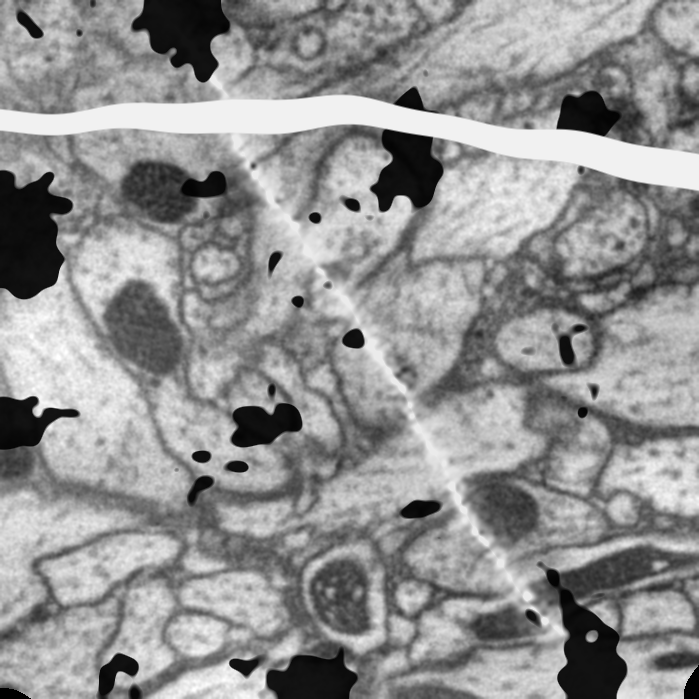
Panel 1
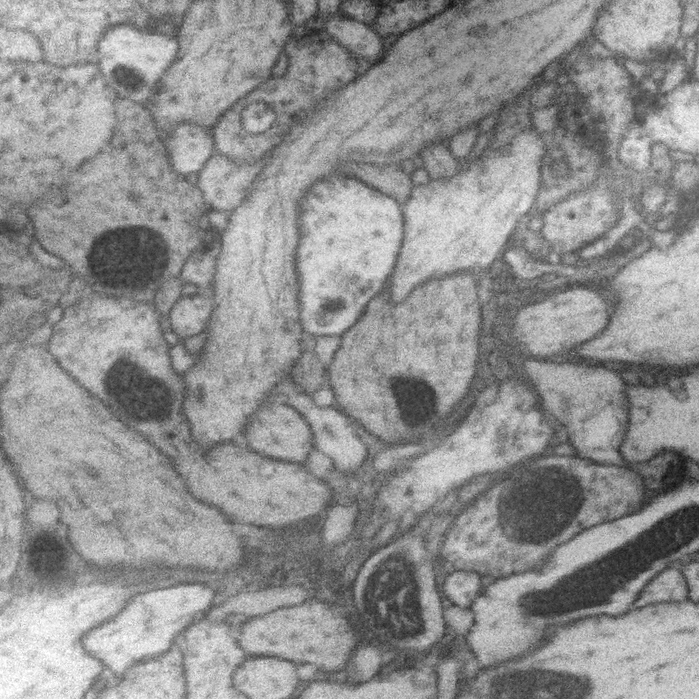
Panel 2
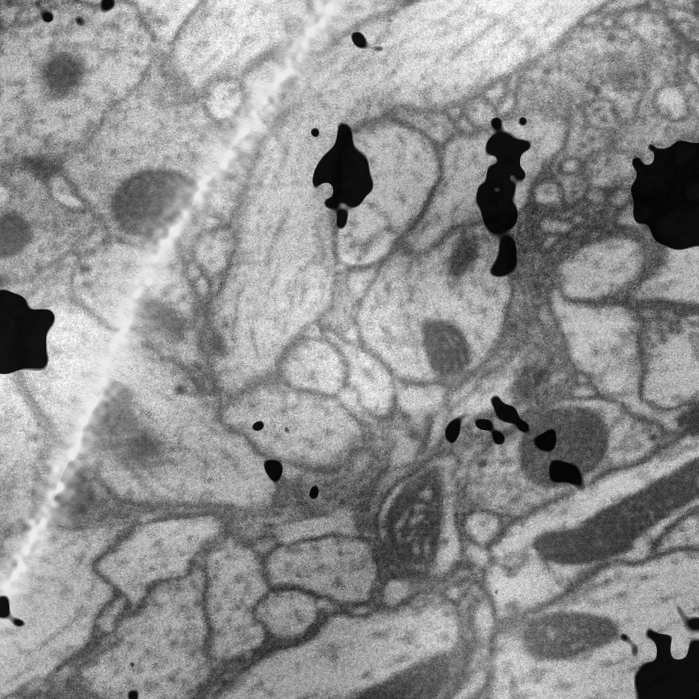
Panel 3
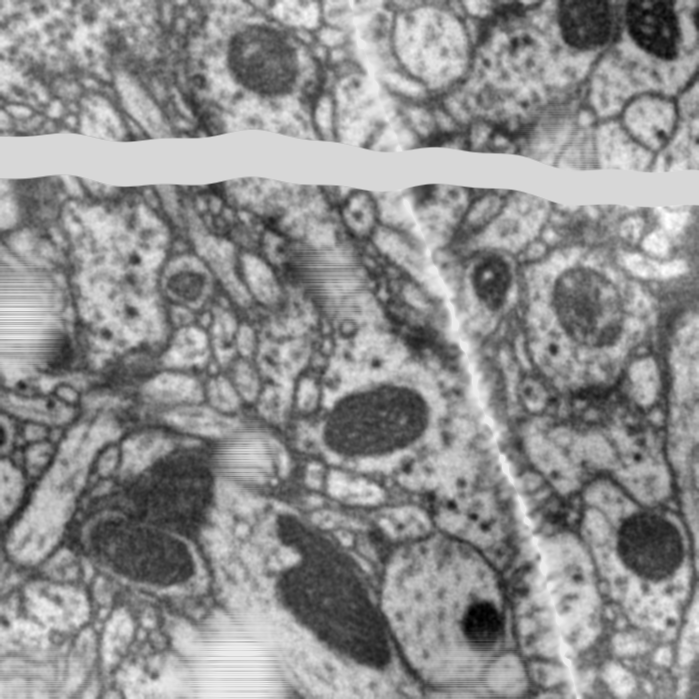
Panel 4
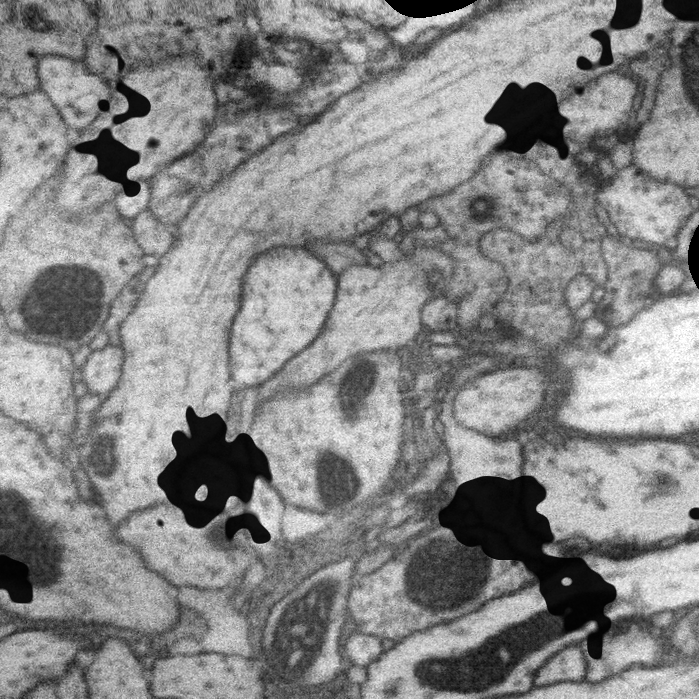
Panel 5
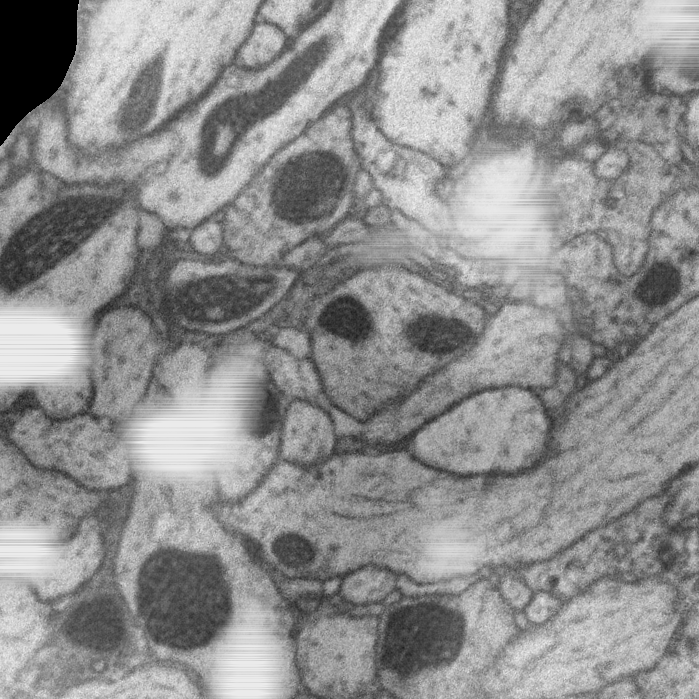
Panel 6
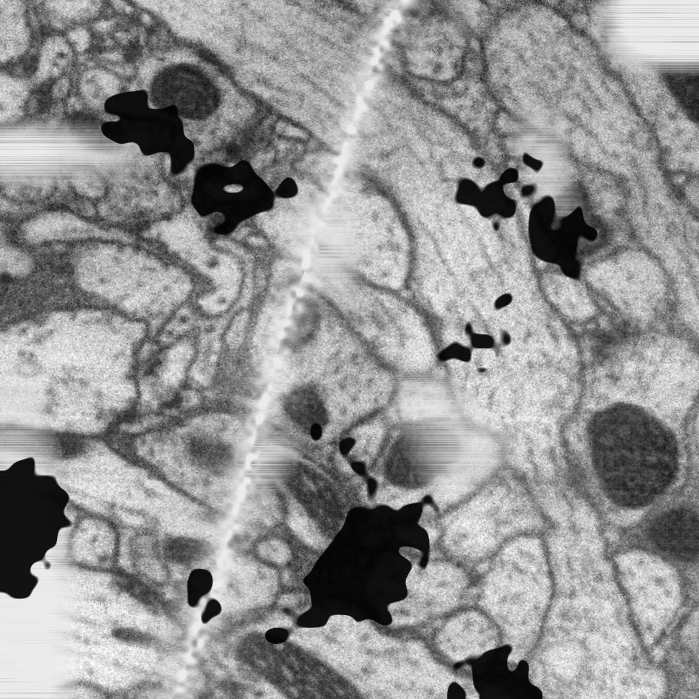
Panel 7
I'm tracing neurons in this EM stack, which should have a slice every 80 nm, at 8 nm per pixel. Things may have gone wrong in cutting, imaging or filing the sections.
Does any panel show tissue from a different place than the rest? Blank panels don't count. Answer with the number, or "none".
4

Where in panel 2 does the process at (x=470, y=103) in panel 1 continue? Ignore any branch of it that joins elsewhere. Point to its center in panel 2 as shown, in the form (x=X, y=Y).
(x=441, y=164)

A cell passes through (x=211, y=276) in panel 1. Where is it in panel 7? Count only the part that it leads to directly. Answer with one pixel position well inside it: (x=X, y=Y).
(x=568, y=296)

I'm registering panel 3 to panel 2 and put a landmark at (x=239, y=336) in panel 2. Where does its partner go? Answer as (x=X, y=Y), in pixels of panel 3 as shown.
(x=270, y=268)

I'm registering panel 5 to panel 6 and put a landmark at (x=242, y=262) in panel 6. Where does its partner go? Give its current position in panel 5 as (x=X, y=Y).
(x=352, y=606)

